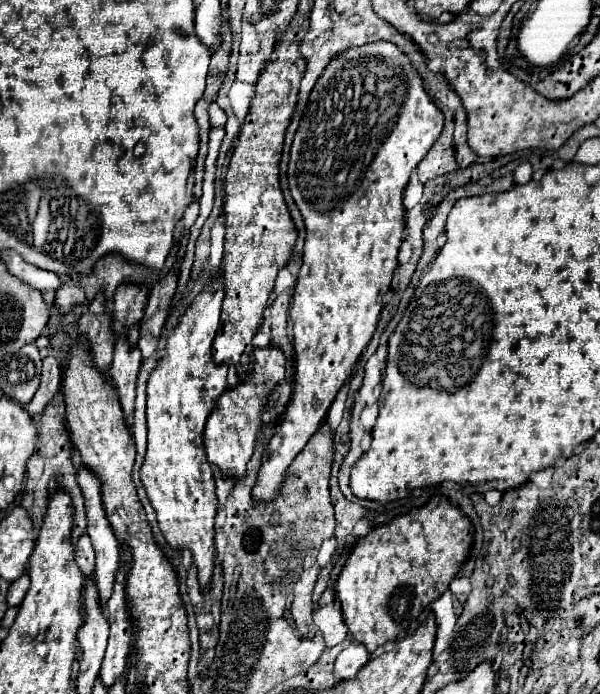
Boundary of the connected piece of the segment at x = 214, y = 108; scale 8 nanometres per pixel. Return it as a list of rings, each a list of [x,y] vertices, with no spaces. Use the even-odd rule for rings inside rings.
[[[213,101],[213,103],[209,105],[209,125],[211,125],[211,129],[215,129],[215,127],[223,127],[225,121],[227,121],[225,111]]]

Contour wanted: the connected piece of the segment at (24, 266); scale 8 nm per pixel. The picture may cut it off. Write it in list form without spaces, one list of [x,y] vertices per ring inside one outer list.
[[[11,249],[1,251],[1,261],[7,265],[11,275],[15,275],[17,279],[21,279],[23,283],[27,283],[29,287],[33,287],[41,293],[57,291],[63,285],[59,275],[55,275],[51,271],[45,271],[45,269],[39,269],[35,265],[29,265],[27,261],[23,261],[23,257],[19,253],[15,253]]]

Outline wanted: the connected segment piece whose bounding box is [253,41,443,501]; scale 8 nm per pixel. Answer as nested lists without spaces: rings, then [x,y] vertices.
[[[391,41],[365,43],[361,47],[349,47],[347,51],[341,51],[327,63],[315,87],[311,89],[305,113],[291,143],[287,165],[289,191],[305,221],[307,233],[303,265],[299,269],[289,315],[293,321],[297,379],[291,405],[287,405],[283,417],[285,421],[281,421],[275,437],[265,449],[259,479],[253,489],[253,499],[271,501],[277,497],[285,469],[319,429],[337,391],[345,379],[351,377],[353,365],[369,345],[377,329],[383,295],[389,291],[393,271],[397,269],[397,253],[405,227],[403,193],[411,171],[427,155],[435,139],[441,135],[441,129],[443,113],[427,93],[423,79],[417,75],[411,59]]]

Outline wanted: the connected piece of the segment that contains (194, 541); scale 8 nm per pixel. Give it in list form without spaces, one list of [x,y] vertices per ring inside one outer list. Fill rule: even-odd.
[[[209,283],[203,293],[199,293],[193,305],[179,319],[179,325],[171,331],[167,339],[165,353],[161,357],[159,367],[151,373],[147,381],[147,453],[141,467],[141,483],[147,491],[147,497],[157,513],[159,529],[165,535],[165,541],[173,549],[189,549],[193,553],[193,563],[199,571],[199,583],[203,589],[209,587],[215,567],[215,513],[217,513],[217,493],[215,481],[211,473],[211,465],[205,457],[203,447],[203,429],[205,423],[215,409],[219,397],[225,393],[227,383],[227,365],[215,365],[211,355],[211,343],[219,327],[219,313],[223,301],[223,285]]]

